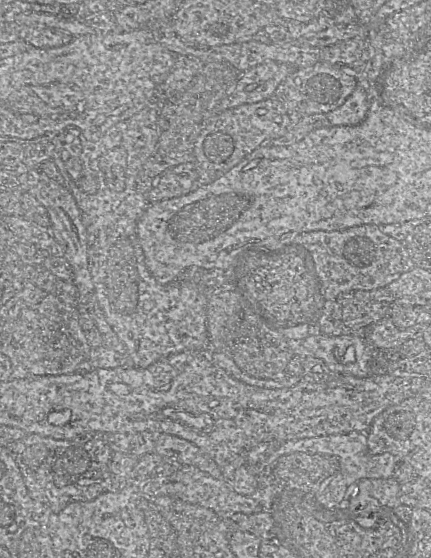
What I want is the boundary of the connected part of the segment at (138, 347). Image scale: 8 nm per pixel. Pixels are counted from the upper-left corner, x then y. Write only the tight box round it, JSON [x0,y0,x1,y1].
[52,93,210,369]

